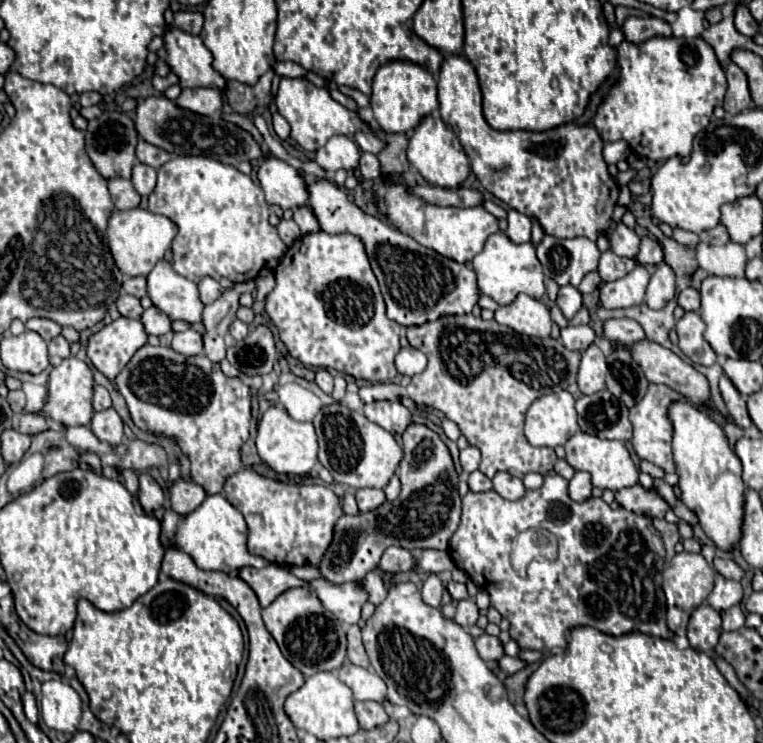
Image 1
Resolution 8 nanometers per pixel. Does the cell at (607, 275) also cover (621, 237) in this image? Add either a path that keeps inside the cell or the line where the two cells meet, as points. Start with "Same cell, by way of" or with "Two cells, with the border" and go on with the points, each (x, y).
Two cells, with the border (610, 249), (612, 249), (612, 252), (614, 252), (614, 254), (617, 254), (622, 258), (635, 259)

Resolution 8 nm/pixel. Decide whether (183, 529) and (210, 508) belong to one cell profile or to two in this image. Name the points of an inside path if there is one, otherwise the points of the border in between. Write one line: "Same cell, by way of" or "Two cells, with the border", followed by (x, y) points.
Same cell, by way of (196, 519)

